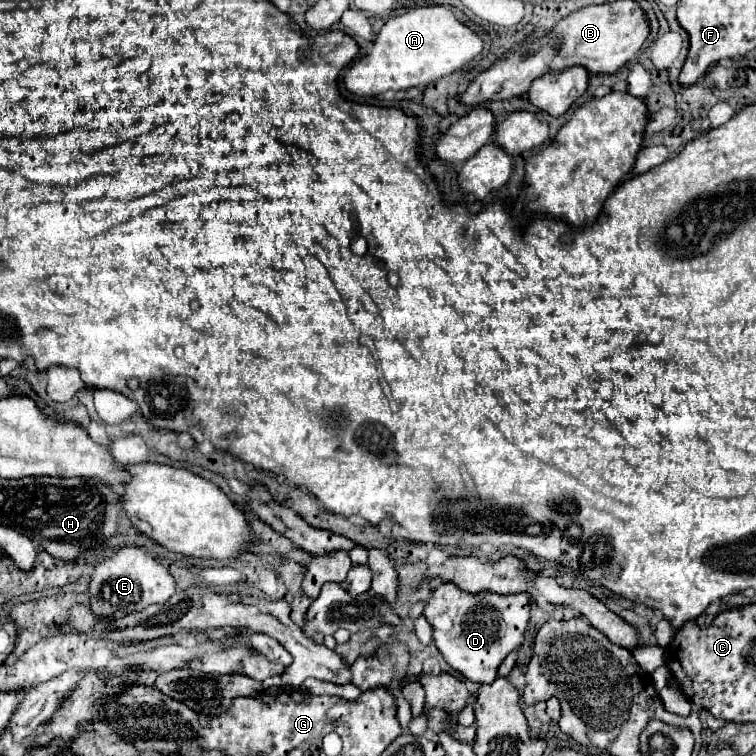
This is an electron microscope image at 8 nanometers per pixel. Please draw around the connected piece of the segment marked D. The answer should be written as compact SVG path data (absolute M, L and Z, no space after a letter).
M441 584L433 590L423 614L435 628L435 646L445 662L471 682L491 684L505 656L523 644L523 634L529 624L529 602L529 594L525 592L507 596L493 592L467 594L455 584Z

